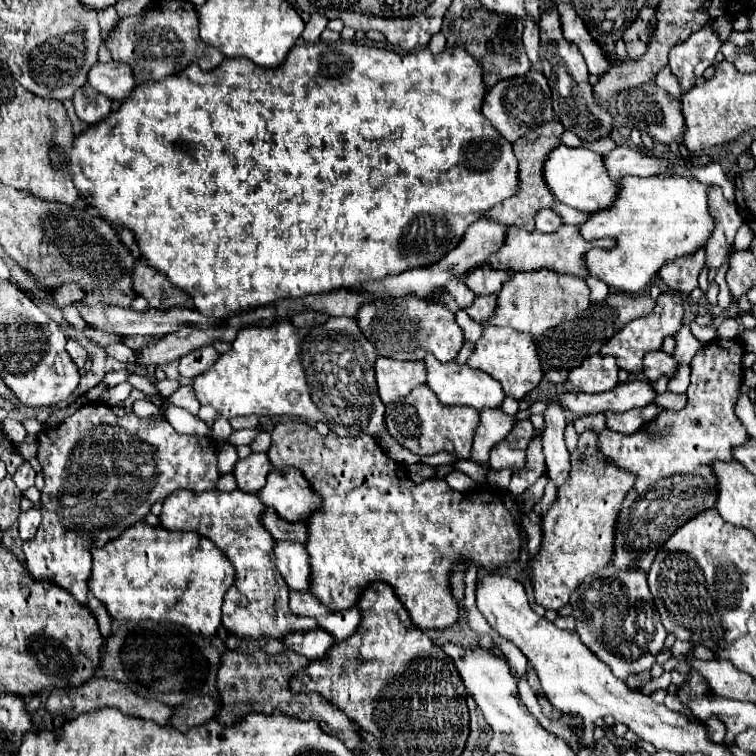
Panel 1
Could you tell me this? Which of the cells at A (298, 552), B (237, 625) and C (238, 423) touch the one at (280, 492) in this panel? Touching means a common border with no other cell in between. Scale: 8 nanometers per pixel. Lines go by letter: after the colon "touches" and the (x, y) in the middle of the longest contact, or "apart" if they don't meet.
A: apart
B: touches (261, 500)
C: apart

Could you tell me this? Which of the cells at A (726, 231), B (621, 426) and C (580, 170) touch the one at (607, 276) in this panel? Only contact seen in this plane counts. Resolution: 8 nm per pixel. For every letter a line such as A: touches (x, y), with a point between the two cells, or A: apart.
A: touches (710, 214)
B: apart
C: touches (610, 203)

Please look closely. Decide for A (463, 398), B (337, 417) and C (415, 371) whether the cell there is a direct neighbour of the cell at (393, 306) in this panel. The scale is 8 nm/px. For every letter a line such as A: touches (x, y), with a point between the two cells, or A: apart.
A: touches (437, 358)
B: touches (365, 336)
C: touches (398, 359)

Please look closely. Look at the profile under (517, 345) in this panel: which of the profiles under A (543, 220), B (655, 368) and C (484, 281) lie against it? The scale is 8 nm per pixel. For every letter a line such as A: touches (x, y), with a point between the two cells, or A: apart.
A: apart
B: apart
C: apart

